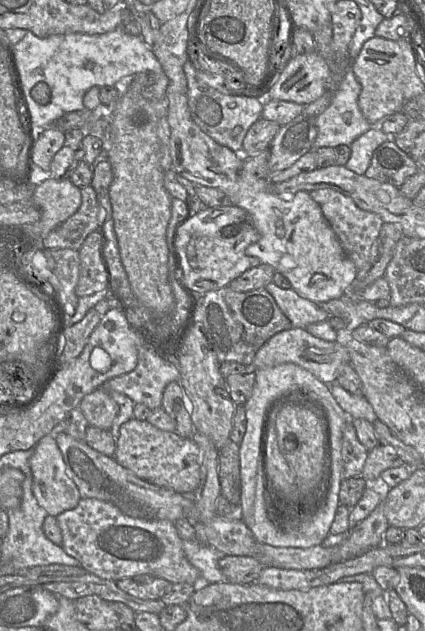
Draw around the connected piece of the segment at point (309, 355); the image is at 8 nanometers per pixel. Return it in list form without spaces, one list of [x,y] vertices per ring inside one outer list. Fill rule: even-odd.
[[[290,328],[272,336],[256,353],[250,365],[254,372],[284,363],[294,363],[311,372],[324,383],[335,382],[337,370],[350,362],[348,349],[337,341],[329,342],[315,337],[304,328]]]

